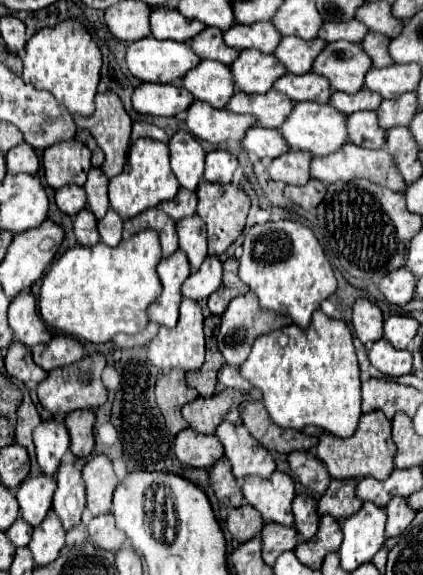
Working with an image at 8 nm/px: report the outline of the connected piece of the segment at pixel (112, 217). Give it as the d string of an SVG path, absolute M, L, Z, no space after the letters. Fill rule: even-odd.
M110 209L104 215L104 219L98 221L98 231L100 231L102 243L106 243L110 247L118 245L120 239L122 239L122 223L124 223L124 219L120 219L120 215Z

